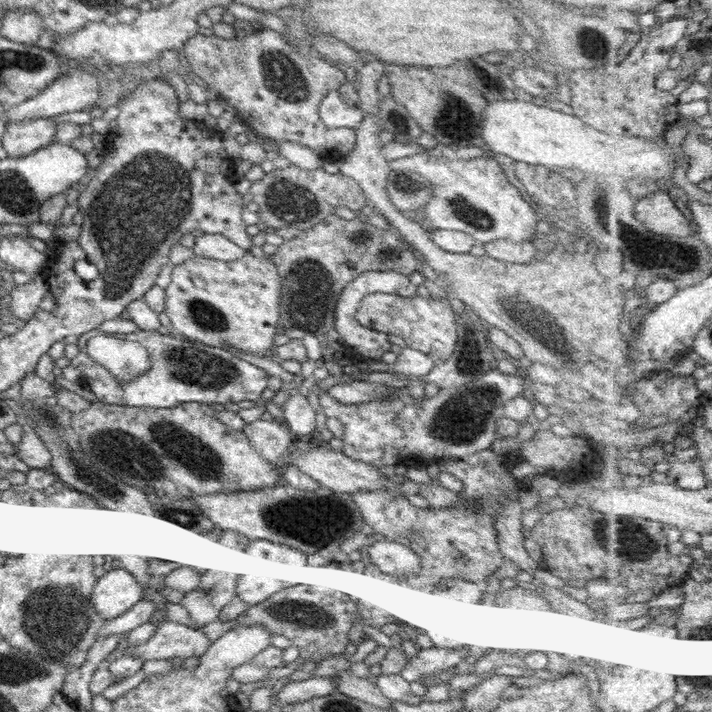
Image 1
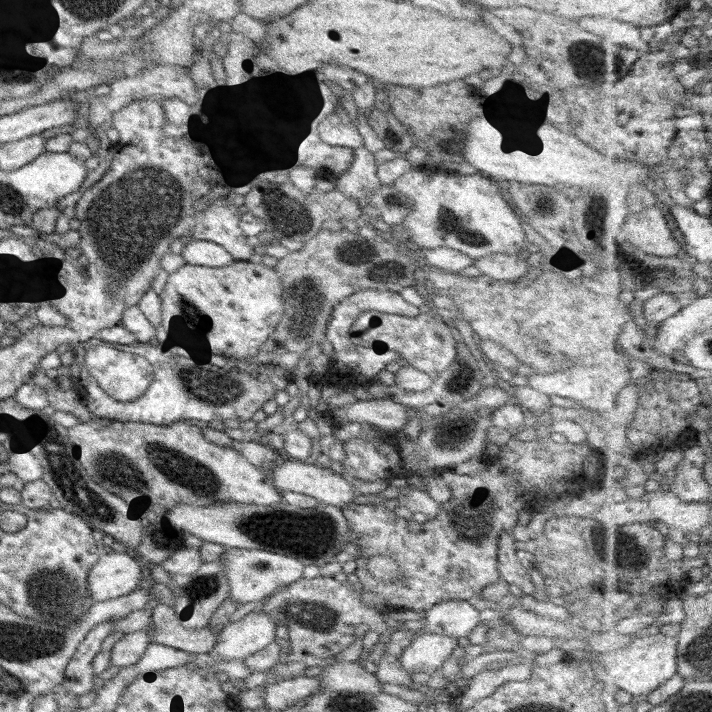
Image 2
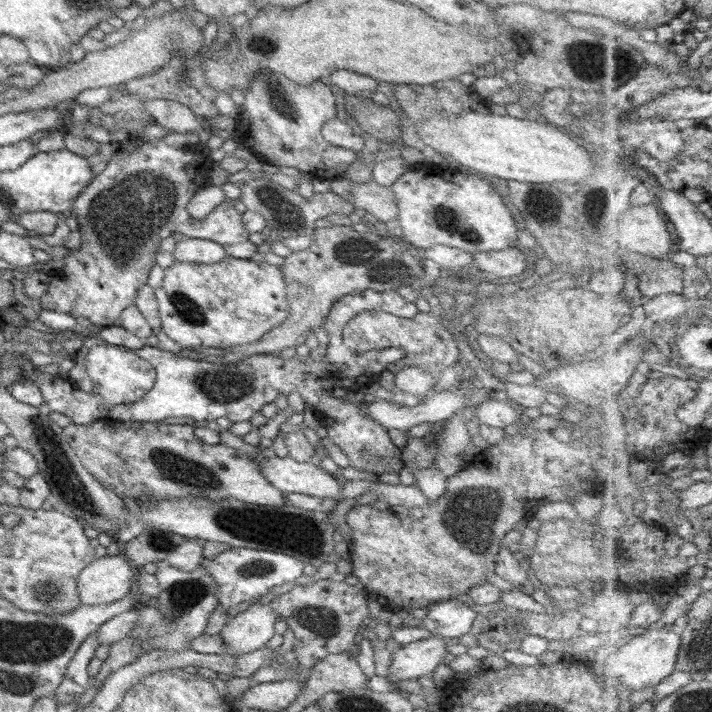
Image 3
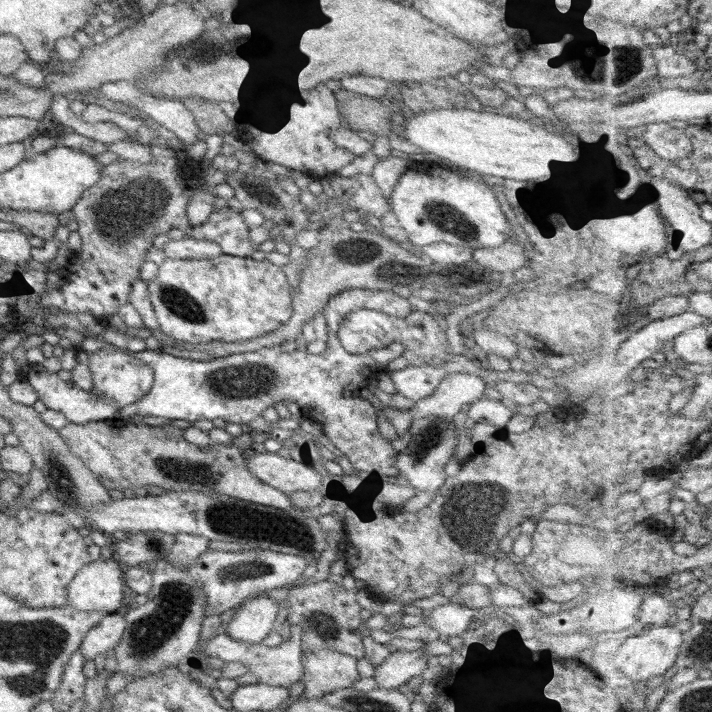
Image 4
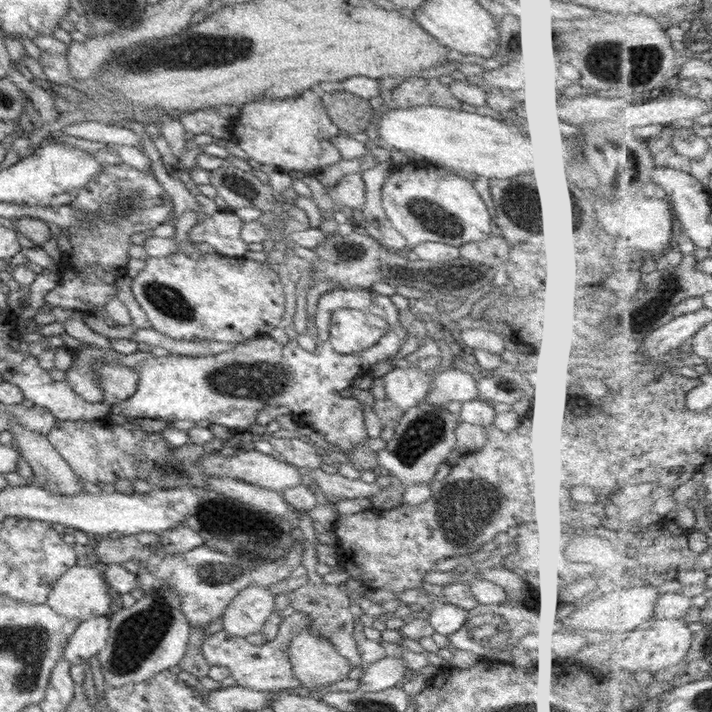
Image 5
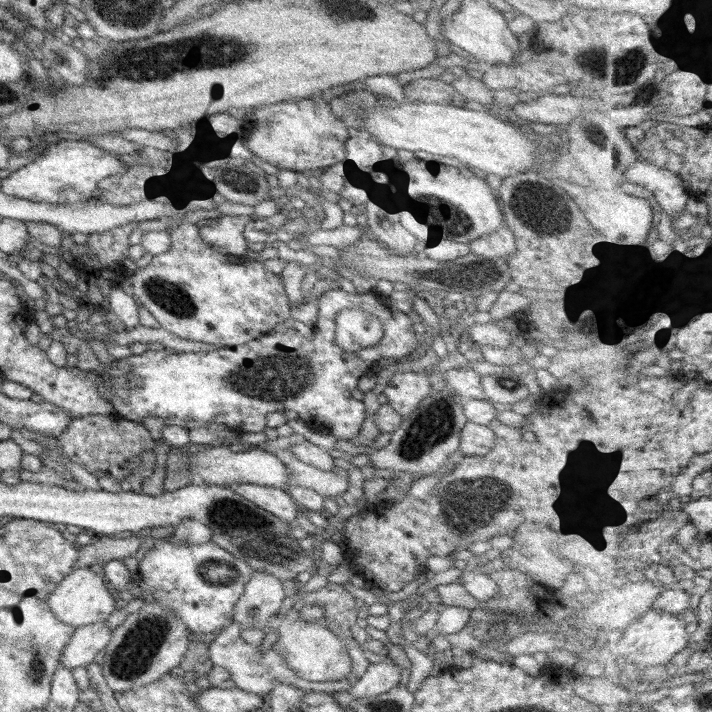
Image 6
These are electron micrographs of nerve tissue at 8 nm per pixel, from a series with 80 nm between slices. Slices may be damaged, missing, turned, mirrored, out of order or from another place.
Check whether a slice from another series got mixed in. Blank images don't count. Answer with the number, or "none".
none

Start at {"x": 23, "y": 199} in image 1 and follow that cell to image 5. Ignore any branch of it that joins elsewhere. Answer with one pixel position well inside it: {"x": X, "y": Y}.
{"x": 49, "y": 178}

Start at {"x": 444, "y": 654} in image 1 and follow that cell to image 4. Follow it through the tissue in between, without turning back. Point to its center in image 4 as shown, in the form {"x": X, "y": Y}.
{"x": 399, "y": 666}

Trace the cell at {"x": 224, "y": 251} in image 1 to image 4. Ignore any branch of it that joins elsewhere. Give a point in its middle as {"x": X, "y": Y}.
{"x": 189, "y": 248}

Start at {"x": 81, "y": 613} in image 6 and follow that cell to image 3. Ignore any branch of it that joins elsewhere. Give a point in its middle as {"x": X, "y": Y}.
{"x": 106, "y": 580}

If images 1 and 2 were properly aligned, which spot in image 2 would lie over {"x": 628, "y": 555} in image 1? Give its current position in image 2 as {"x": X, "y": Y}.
{"x": 626, "y": 566}

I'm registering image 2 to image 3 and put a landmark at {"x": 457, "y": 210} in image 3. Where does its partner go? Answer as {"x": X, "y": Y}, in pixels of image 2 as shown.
{"x": 457, "y": 210}

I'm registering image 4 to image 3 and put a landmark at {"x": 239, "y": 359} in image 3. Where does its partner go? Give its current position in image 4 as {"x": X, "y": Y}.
{"x": 239, "y": 359}

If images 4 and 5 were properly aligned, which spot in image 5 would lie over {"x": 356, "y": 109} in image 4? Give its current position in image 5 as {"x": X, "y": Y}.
{"x": 345, "y": 110}

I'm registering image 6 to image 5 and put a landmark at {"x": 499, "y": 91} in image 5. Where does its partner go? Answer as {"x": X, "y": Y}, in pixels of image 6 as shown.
{"x": 512, "y": 90}

